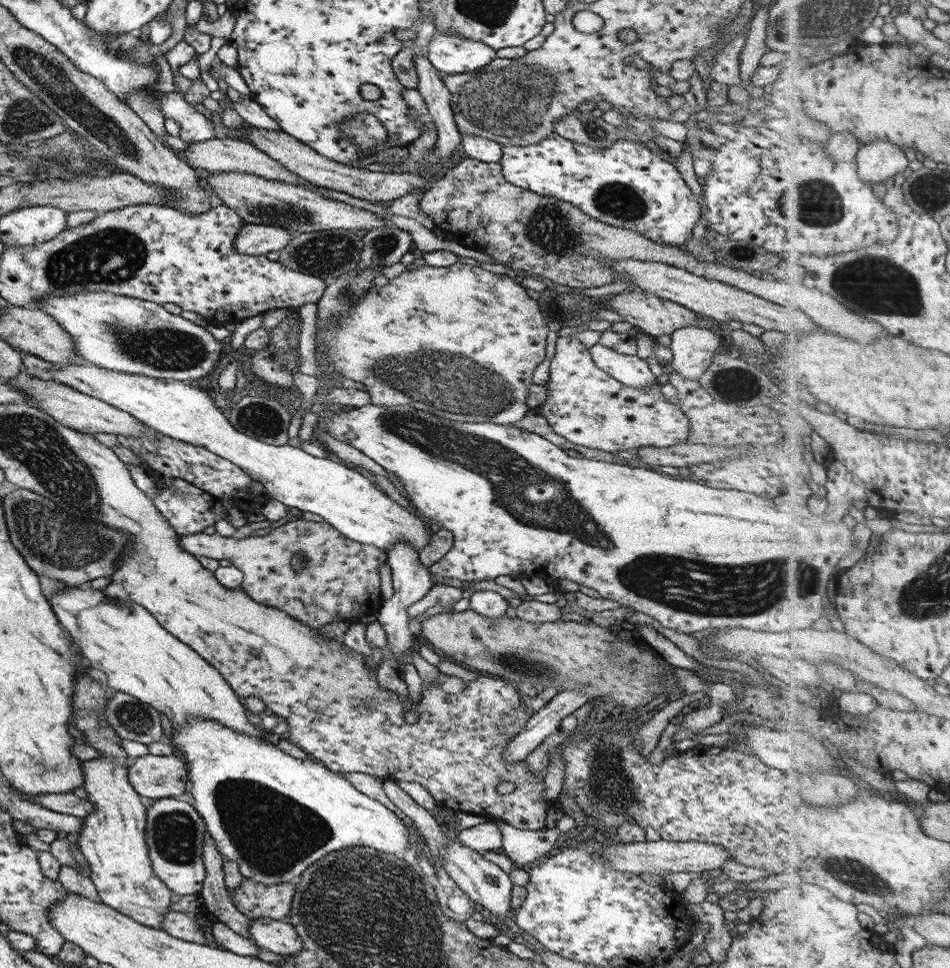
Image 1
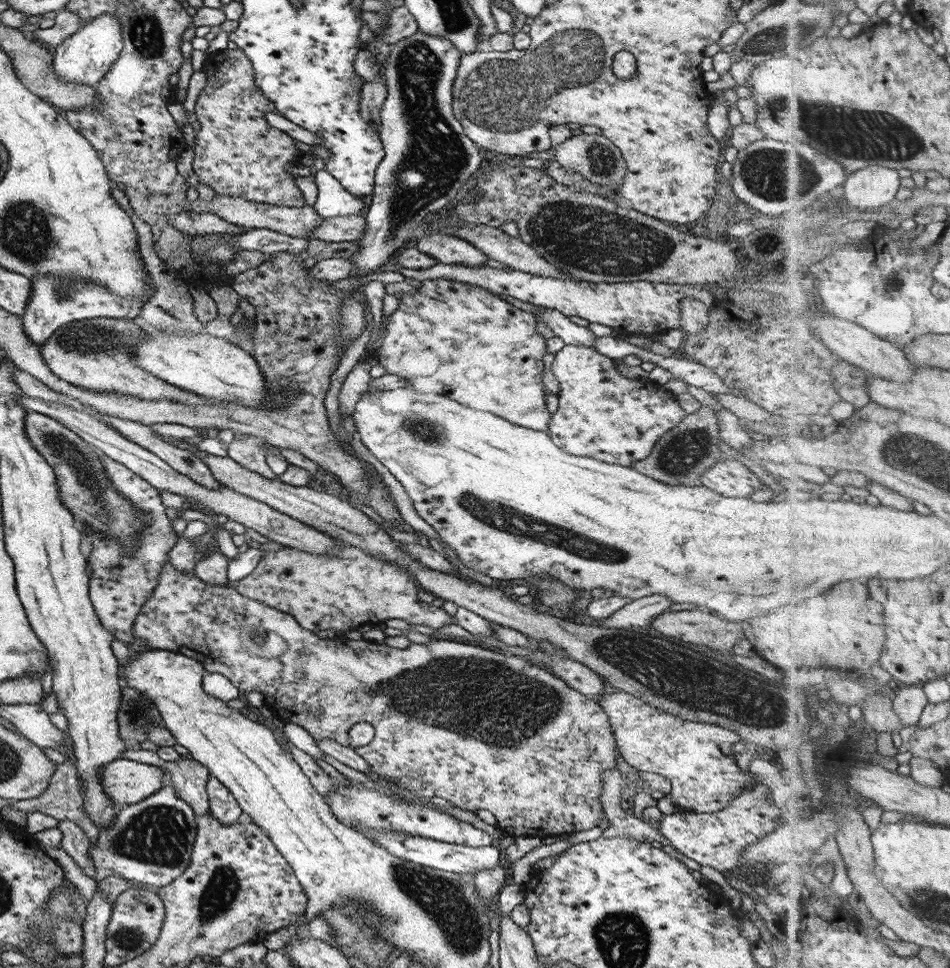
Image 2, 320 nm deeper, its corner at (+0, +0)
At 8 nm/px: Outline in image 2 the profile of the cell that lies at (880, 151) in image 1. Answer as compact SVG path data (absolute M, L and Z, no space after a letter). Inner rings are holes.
M871 166L848 175L843 196L861 212L882 210L901 188L899 172L886 166Z

